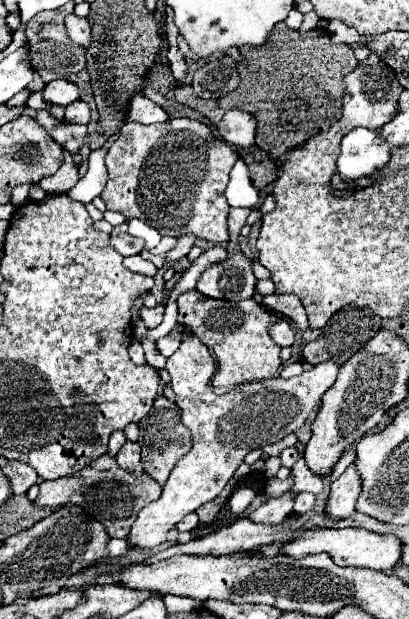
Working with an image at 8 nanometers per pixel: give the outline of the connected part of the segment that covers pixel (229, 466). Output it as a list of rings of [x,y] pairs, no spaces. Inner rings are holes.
[[[188,336],[168,358],[166,370],[172,376],[172,390],[176,394],[176,406],[182,410],[182,424],[192,434],[192,448],[172,470],[160,500],[140,510],[140,516],[132,524],[126,538],[130,548],[152,550],[164,544],[168,532],[186,514],[214,500],[222,492],[250,450],[274,444],[296,432],[308,420],[310,412],[320,404],[322,394],[336,382],[338,368],[340,366],[336,362],[328,360],[306,368],[300,376],[290,380],[278,376],[252,382],[250,396],[242,394],[240,390],[230,390],[228,394],[216,396],[212,392],[212,376],[216,372],[214,358],[210,356],[208,348],[196,340],[196,336]]]

